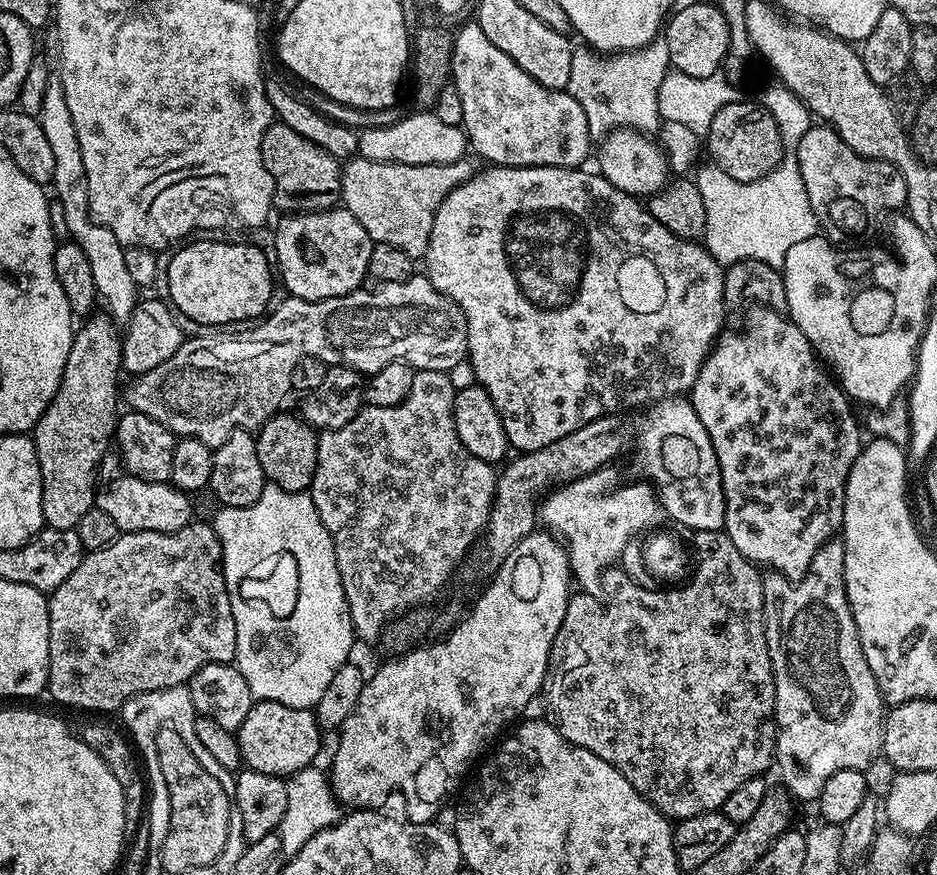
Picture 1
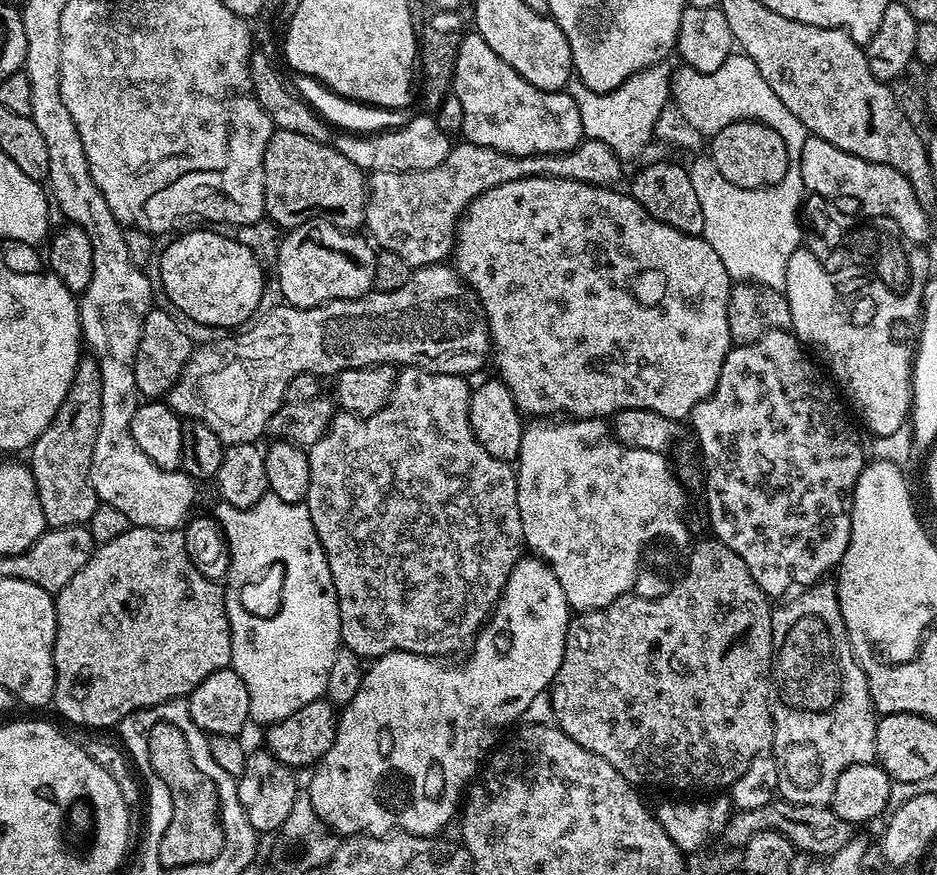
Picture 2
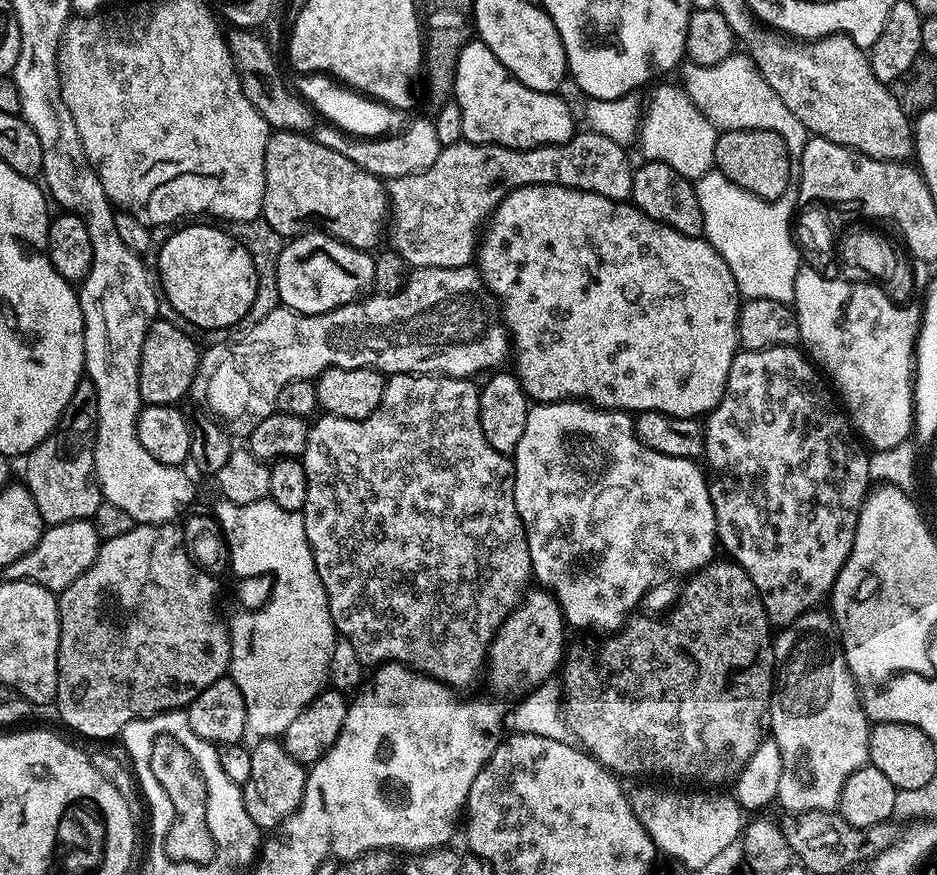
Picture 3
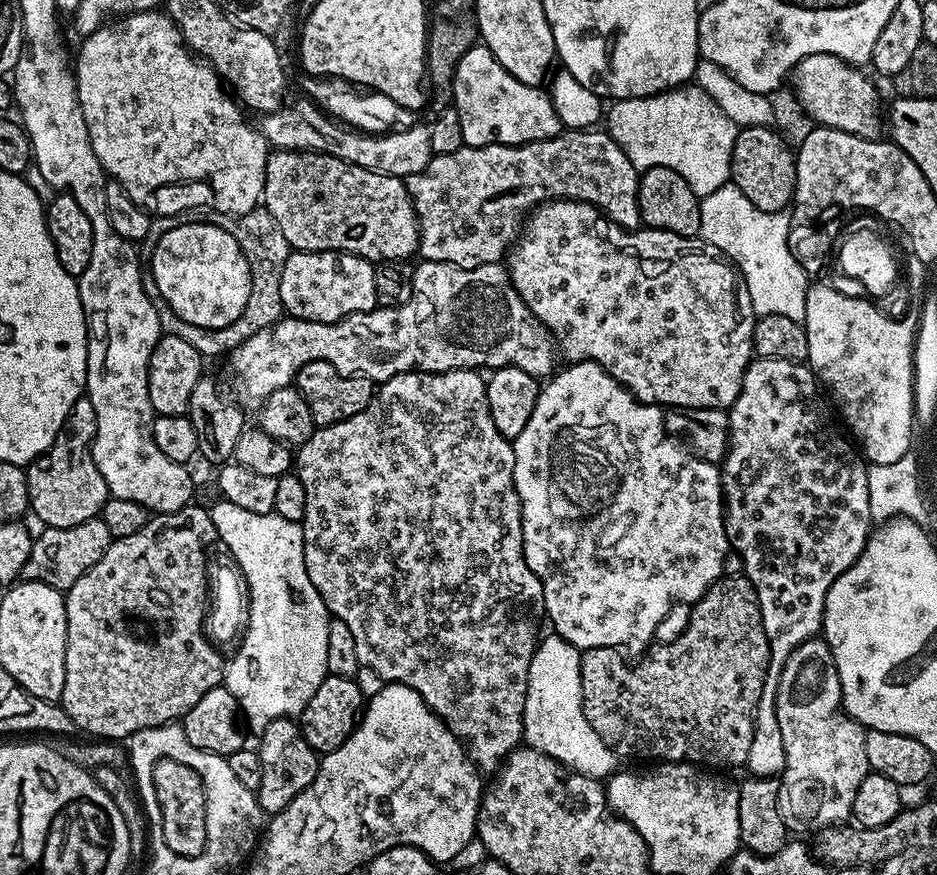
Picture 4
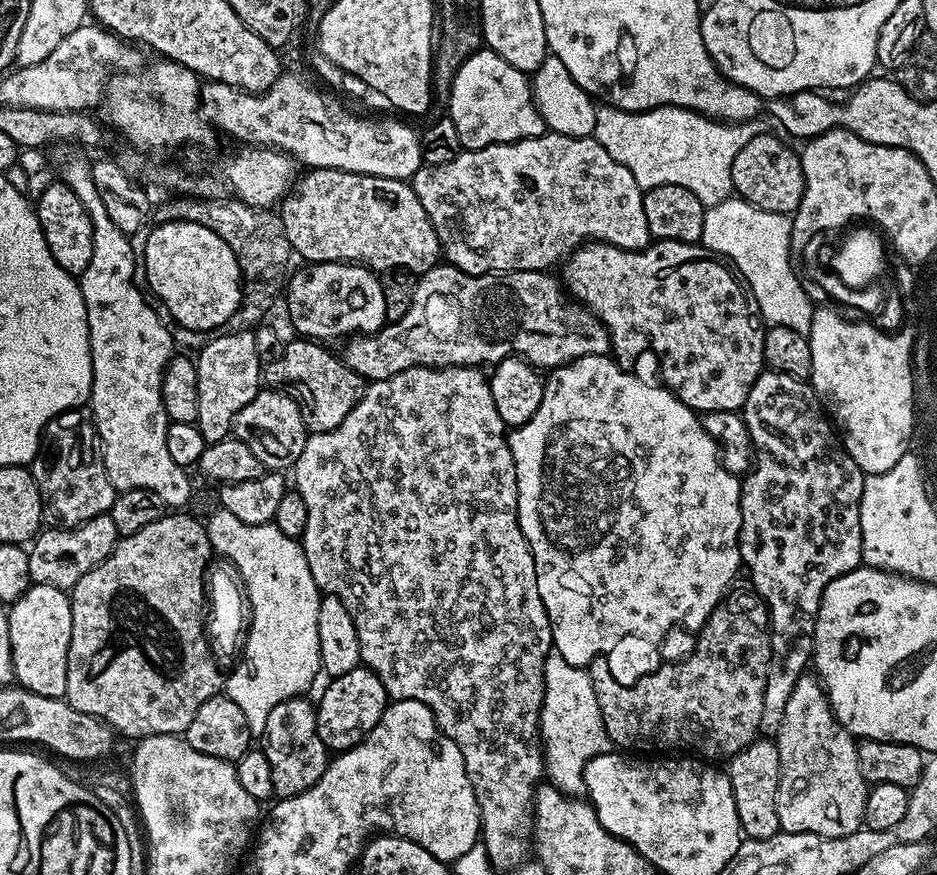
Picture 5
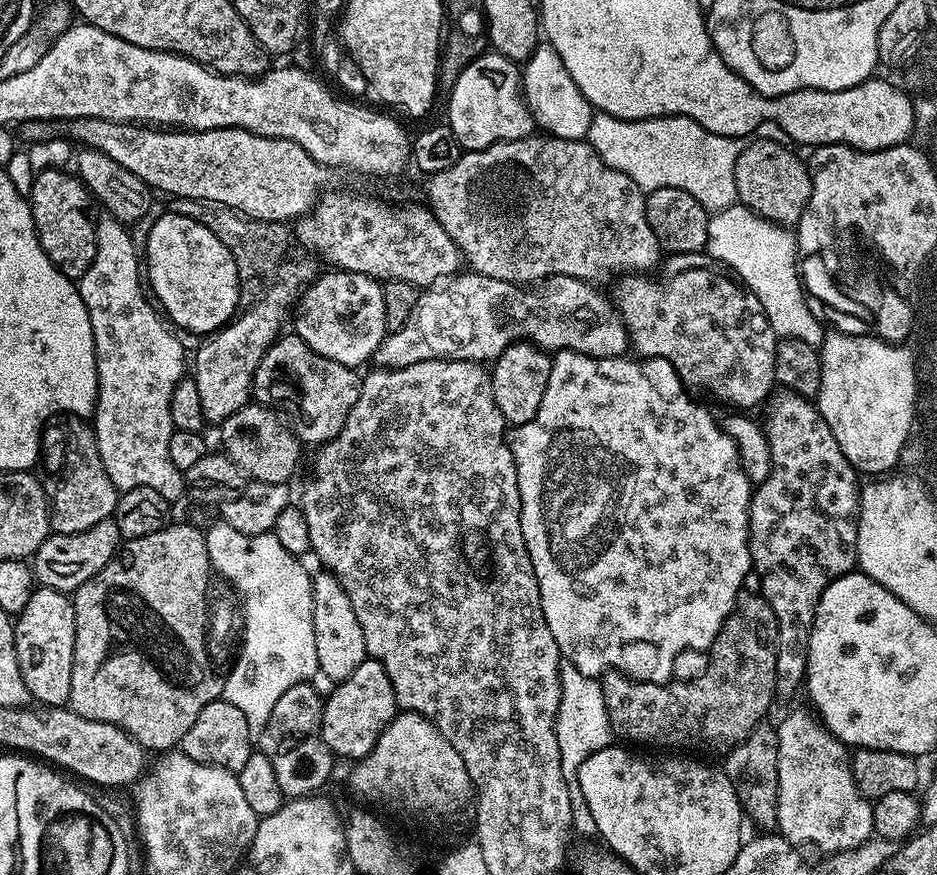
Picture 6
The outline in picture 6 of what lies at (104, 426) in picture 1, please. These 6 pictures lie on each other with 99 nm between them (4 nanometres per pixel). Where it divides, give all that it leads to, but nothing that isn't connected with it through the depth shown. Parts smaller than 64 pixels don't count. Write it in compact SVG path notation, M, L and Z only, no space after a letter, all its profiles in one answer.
M49 423L42 432L42 483L52 513L53 533L78 534L90 530L90 526L98 526L98 522L109 519L116 511L118 489L102 466L93 425L72 423L76 424Z

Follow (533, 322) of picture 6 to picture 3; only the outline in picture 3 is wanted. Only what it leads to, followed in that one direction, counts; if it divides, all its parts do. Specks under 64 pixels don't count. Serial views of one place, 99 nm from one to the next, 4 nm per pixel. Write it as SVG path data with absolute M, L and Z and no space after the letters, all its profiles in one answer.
M475 267L466 268L418 268L409 275L408 281L400 291L393 296L381 296L379 294L369 295L354 304L343 304L340 308L335 308L323 314L302 314L301 312L292 312L283 306L276 308L258 326L247 329L243 333L245 336L235 344L214 344L203 349L200 357L200 365L196 368L196 377L192 383L191 399L196 399L197 405L203 406L211 415L219 418L226 425L227 431L236 438L246 438L262 422L262 418L271 416L276 411L276 399L282 386L286 382L295 380L312 380L320 375L325 368L375 368L378 372L385 374L395 374L397 372L410 372L413 374L439 374L441 376L459 376L461 378L475 377L477 372L485 370L496 370L501 367L504 359L510 356L510 335L508 325L504 323L504 314L502 305L496 299L496 295L488 289L484 282L484 277L480 275Z

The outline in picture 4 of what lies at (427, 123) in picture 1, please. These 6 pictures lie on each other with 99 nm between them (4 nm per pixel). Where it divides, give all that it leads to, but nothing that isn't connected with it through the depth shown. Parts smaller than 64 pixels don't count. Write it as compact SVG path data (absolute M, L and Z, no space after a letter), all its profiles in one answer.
M301 99L297 104L285 103L278 110L263 113L259 117L260 132L273 149L325 152L334 158L342 158L347 164L357 164L366 170L401 178L418 174L432 161L430 134L428 128L420 125L420 122L381 135L369 135L337 122L323 108L317 107L312 100Z

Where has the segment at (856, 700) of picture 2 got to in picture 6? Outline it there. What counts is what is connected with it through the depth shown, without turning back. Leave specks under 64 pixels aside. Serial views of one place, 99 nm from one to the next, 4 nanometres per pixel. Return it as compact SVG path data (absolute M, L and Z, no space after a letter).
M792 712L776 728L780 791L776 828L793 846L809 844L824 852L820 854L850 852L873 839L872 804L856 788L849 749L808 712Z

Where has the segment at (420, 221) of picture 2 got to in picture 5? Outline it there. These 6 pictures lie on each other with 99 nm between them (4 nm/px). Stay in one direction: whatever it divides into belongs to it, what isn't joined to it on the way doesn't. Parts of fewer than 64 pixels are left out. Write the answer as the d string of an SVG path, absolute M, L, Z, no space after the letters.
M548 130L543 136L526 138L509 144L491 144L478 149L477 152L461 150L451 162L424 164L413 174L410 183L414 194L418 194L418 202L422 202L422 210L426 210L426 214L438 234L443 259L452 267L462 270L466 274L484 276L488 272L542 272L551 269L551 264L558 263L557 265L559 265L565 257L575 252L585 242L613 244L631 252L636 252L639 248L647 248L650 243L646 226L646 210L644 209L645 189L638 183L636 176L630 174L630 170L626 170L626 166L622 166L618 162L614 162L614 158L610 158L606 146L595 135L567 136L558 134L555 130Z

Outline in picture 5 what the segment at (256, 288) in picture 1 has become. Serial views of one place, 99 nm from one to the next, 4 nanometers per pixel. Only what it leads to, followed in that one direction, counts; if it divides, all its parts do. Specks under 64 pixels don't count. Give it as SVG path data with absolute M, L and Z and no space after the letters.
M170 222L158 224L153 232L144 240L142 248L142 270L160 301L166 306L168 316L182 326L194 332L211 333L227 325L228 319L235 316L240 309L242 299L242 273L234 258L234 250L226 242L222 242L219 232L209 228L207 224L194 222Z

